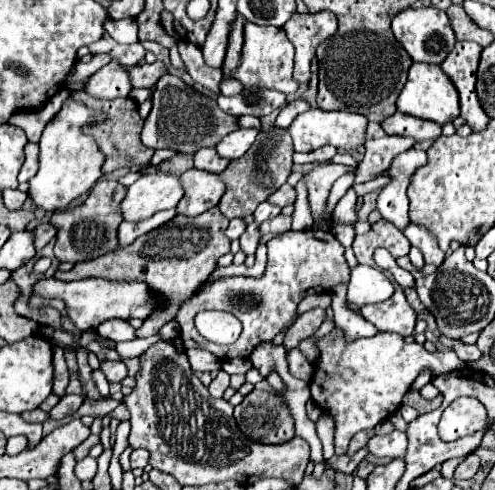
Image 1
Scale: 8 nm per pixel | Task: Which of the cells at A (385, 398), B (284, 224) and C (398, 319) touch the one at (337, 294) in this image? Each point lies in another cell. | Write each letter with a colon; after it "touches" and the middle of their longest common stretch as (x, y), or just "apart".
A: touches (355, 338)
B: apart
C: touches (368, 321)

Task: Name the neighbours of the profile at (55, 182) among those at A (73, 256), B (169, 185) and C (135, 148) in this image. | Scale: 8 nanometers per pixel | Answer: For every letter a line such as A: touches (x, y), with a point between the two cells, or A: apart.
A: touches (61, 210)
B: apart
C: touches (88, 133)

